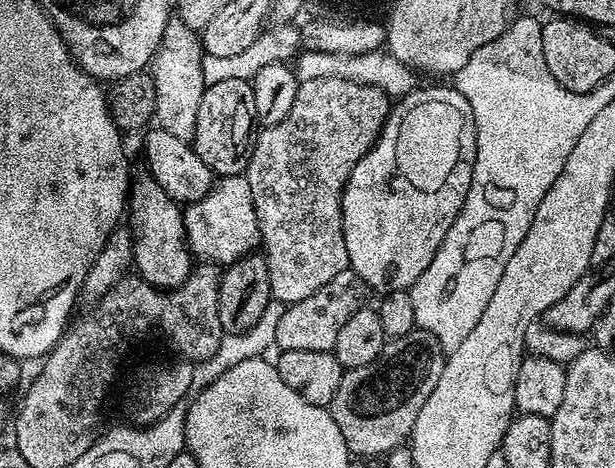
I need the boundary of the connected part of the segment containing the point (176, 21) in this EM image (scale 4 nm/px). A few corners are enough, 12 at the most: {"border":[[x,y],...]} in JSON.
{"border":[[172,16],[150,73],[155,121],[193,141],[207,85],[199,31]]}

